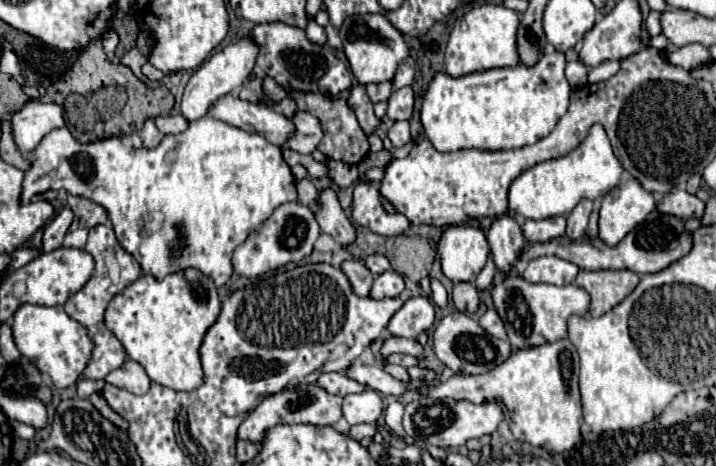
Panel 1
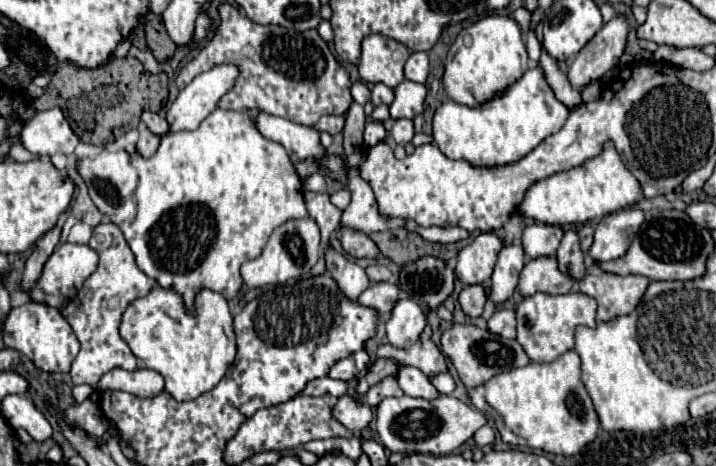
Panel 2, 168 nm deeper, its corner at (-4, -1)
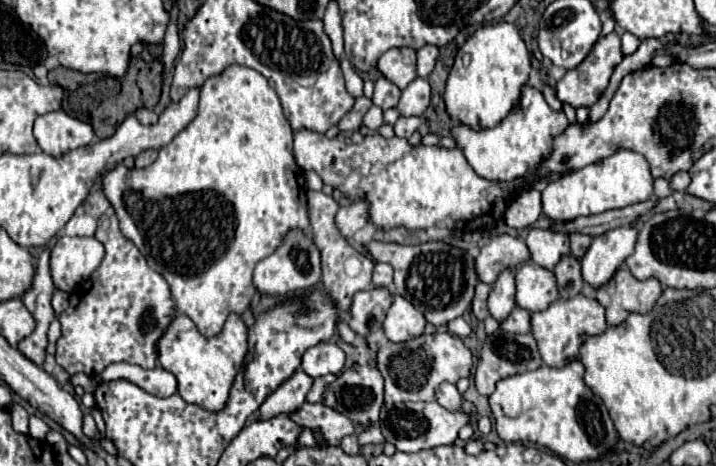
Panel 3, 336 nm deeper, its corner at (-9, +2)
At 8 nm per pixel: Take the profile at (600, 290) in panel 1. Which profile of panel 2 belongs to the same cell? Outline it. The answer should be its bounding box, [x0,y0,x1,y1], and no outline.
[580,271,650,321]

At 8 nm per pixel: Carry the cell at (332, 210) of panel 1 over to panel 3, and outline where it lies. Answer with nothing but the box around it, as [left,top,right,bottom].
[365,240,479,326]

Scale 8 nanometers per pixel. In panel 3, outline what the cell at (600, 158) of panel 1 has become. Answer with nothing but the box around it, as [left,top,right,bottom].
[543,150,653,222]

